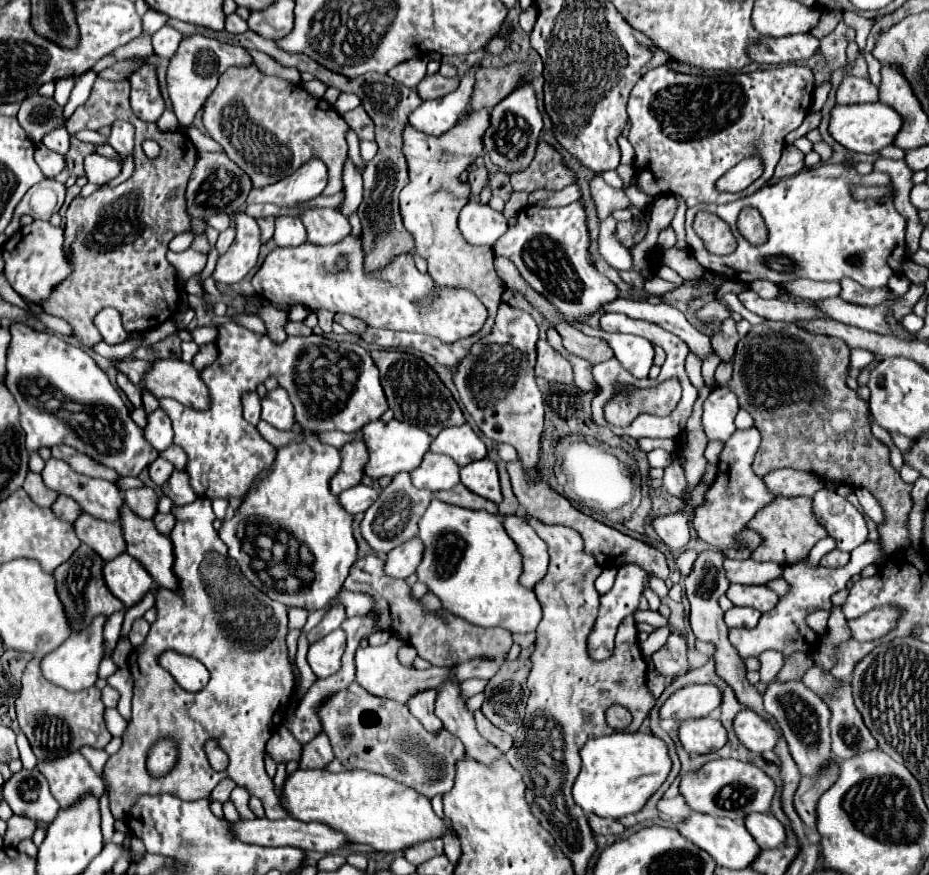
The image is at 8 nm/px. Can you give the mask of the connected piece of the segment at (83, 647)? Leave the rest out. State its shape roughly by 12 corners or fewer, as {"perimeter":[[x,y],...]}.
{"perimeter":[[103,626],[71,634],[41,662],[43,676],[65,690],[93,686],[105,656]]}

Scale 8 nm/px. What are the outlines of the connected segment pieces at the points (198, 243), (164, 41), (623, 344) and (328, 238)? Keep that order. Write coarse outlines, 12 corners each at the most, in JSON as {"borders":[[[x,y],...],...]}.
{"borders":[[[193,232],[193,250],[209,254],[211,244],[205,234]],[[171,26],[153,34],[157,56],[171,58],[183,40],[183,34]],[[577,326],[611,346],[615,358],[635,378],[647,378],[653,346],[633,334],[609,334]],[[307,208],[301,222],[311,244],[335,244],[351,234],[341,210]]]}

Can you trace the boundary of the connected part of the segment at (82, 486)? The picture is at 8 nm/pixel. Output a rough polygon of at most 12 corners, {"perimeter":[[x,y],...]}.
{"perimeter":[[51,458],[49,490],[73,498],[99,520],[119,520],[119,488]]}

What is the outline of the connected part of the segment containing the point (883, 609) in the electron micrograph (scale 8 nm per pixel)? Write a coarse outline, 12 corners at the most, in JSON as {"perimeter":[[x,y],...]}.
{"perimeter":[[897,606],[873,608],[847,626],[855,642],[891,632],[901,618]]}

